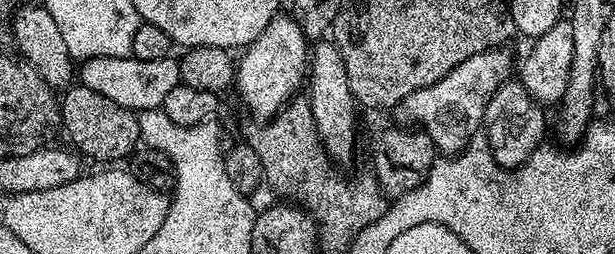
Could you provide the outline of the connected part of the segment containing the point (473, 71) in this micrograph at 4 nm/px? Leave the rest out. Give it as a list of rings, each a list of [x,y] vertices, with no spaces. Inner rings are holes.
[[[506,47],[490,48],[488,52],[465,58],[461,66],[449,70],[449,74],[433,82],[433,86],[425,86],[409,94],[403,103],[398,105],[397,112],[407,119],[404,121],[418,126],[423,135],[434,142],[440,153],[462,152],[476,139],[475,131],[478,133],[484,127],[483,115],[494,92],[507,80],[512,79],[511,56],[507,51]]]

